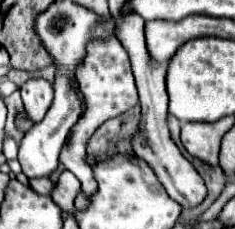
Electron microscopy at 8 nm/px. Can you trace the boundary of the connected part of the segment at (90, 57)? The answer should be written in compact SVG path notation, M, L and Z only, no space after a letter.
M116 37L108 39L106 43L90 43L88 45L86 59L80 65L80 71L78 71L78 83L80 83L80 91L86 99L86 111L82 113L78 123L72 127L72 135L70 135L68 143L64 143L62 153L60 153L60 163L80 179L82 189L80 189L74 205L76 205L78 211L84 211L90 203L90 197L96 193L96 179L94 179L94 173L92 173L92 165L86 161L88 139L92 137L92 133L104 121L126 113L128 109L132 109L138 103L138 93L136 93L128 53L124 51L122 43Z

